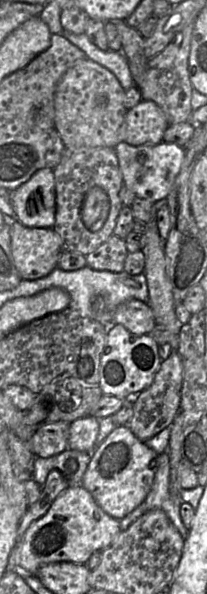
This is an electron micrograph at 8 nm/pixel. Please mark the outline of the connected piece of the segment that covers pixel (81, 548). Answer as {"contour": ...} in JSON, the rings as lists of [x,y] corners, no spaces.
{"contour":[[[82,485],[70,486],[55,499],[47,513],[26,530],[22,539],[20,567],[36,574],[41,566],[48,563],[70,561],[85,564],[93,553],[110,546],[120,533],[120,521],[103,511],[88,490]]]}

